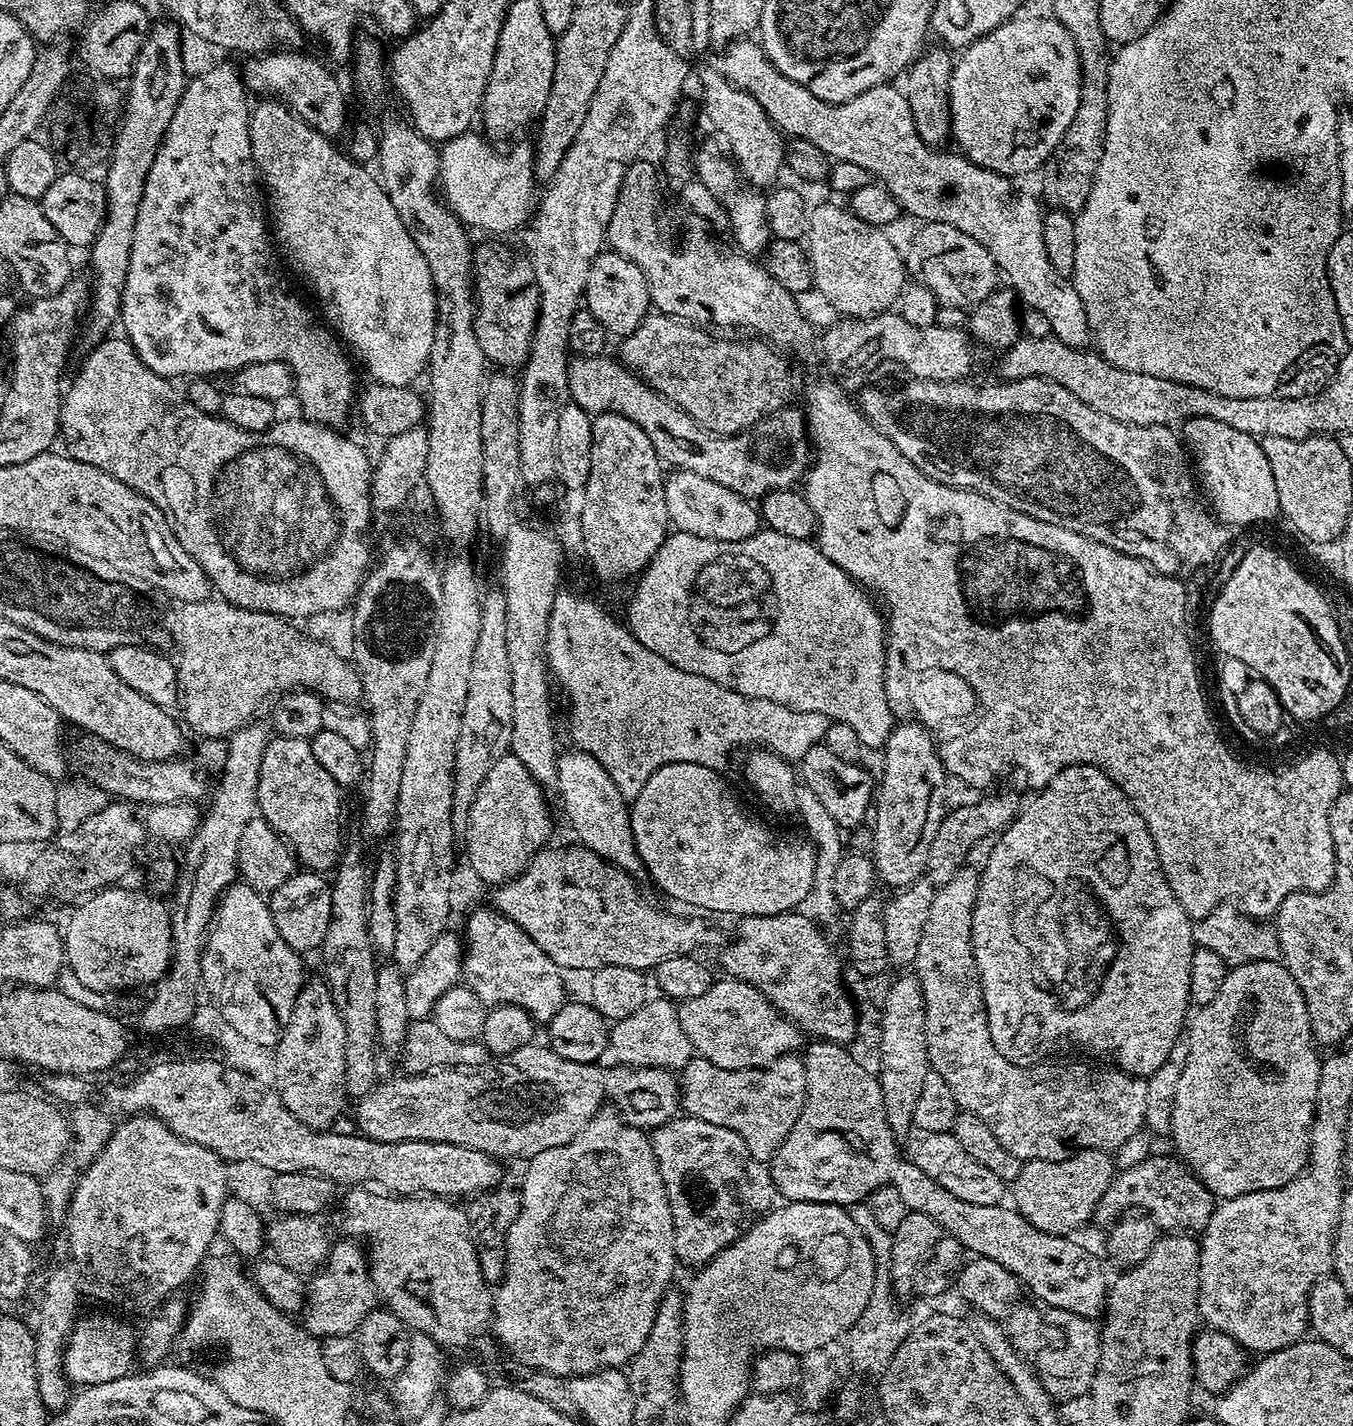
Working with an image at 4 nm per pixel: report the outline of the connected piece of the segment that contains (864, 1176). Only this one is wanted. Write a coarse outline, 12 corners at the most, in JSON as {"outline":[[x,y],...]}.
{"outline":[[807,1045],[804,1109],[770,1161],[788,1202],[893,1184],[1049,1309],[1095,1321],[1110,1276],[1015,1207],[954,1198],[900,1153],[879,1075]]}

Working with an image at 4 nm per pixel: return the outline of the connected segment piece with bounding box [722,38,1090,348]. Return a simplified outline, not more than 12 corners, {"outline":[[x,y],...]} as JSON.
{"outline":[[755,39],[724,79],[785,137],[862,166],[917,221],[970,234],[1066,346],[1090,340],[1041,201],[920,137],[891,83],[845,104]]}

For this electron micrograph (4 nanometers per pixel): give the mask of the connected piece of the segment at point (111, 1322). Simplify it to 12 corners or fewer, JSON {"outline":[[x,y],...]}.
{"outline":[[117,1313],[81,1315],[64,1350],[78,1386],[131,1373],[138,1334]]}

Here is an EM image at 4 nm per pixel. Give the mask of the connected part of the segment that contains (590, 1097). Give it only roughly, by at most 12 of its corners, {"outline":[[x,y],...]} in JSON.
{"outline":[[533,1042],[478,1068],[381,1079],[356,1124],[527,1162],[613,1100],[675,1120],[667,1068],[570,1062]]}

